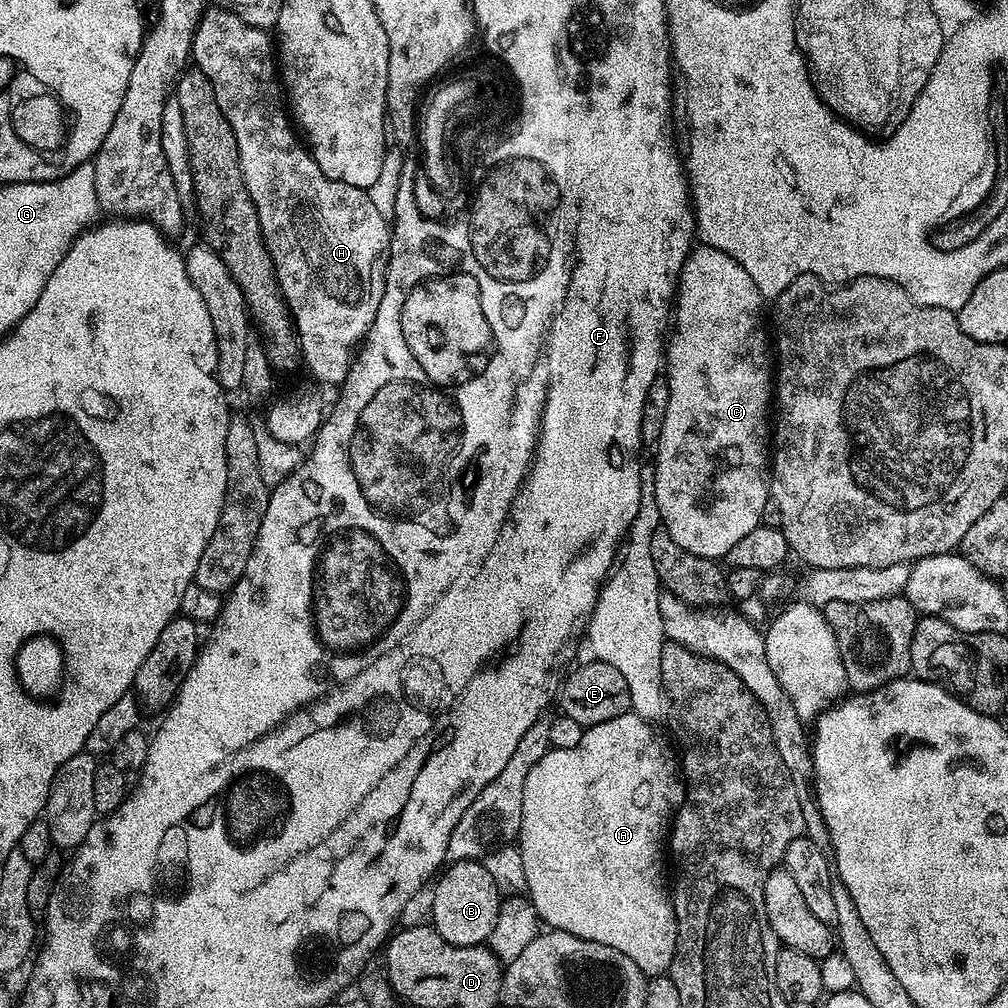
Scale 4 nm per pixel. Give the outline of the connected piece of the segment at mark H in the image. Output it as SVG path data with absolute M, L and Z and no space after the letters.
M209 7L198 22L190 60L210 78L214 98L218 98L218 110L226 114L226 122L234 130L242 178L258 214L264 245L274 262L280 293L296 328L303 367L308 367L322 383L339 386L348 377L354 349L367 337L374 314L378 314L378 302L382 302L392 237L390 222L378 214L365 189L326 178L318 170L318 162L314 162L311 151L294 131L278 75L274 40L265 29L242 22L242 18L226 8Z

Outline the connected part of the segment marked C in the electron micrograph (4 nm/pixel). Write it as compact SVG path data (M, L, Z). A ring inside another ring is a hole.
M705 243L693 247L680 275L680 283L674 301L674 331L666 344L666 379L670 386L670 403L666 406L666 422L662 422L662 434L654 445L654 451L656 451L654 490L660 511L660 523L668 531L670 538L674 538L674 542L678 542L678 546L682 546L682 550L690 550L690 554L698 554L715 561L727 557L733 546L737 542L742 542L742 537L745 534L750 534L750 530L754 530L761 524L762 509L766 507L766 502L770 499L770 405L774 400L774 360L770 355L769 337L768 340L764 337L764 328L760 325L760 303L762 303L762 297L758 286L754 286L754 278L750 278L750 274L746 274L746 270L742 270L742 266L738 266L738 262L734 262L734 258L730 258L730 254L717 248L711 248L709 244ZM686 448L700 448L698 450L700 464L674 464L676 456L680 456L680 452ZM724 448L726 448L726 456L732 458L738 454L744 458L742 468L734 470L732 474L724 474L720 470L722 464L718 460L724 458ZM676 468L692 468L692 474L676 476L676 474L672 474L672 472L676 472Z

